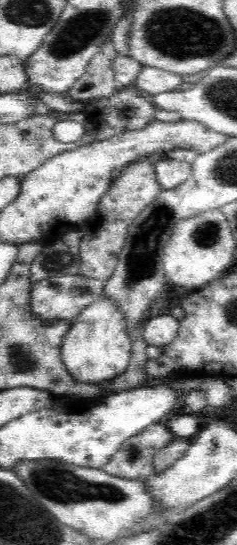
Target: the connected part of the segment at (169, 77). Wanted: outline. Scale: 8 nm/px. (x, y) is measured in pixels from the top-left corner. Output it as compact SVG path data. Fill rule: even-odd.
M143 66L135 86L150 97L167 92L177 92L177 90L181 90L183 84L182 74Z

